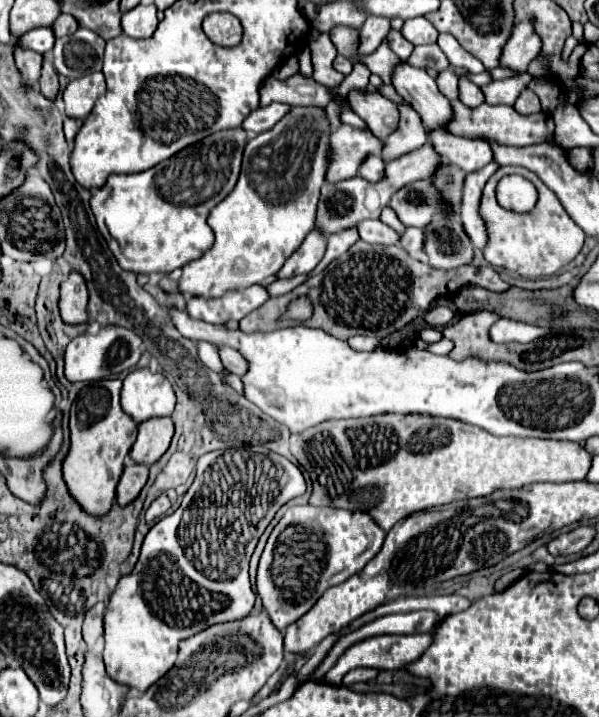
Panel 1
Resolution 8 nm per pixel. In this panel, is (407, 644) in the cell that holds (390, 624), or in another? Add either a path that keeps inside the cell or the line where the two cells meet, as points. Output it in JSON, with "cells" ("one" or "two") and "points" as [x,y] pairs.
{"cells":"two","points":[[344,653],[355,643],[366,641],[371,637],[378,637],[379,635],[412,635],[432,630]]}

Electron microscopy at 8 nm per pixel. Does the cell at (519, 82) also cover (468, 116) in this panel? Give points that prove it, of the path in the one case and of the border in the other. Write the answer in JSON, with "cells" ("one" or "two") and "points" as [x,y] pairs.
{"cells":"two","points":[[484,102],[488,103],[489,105],[503,104],[514,106]]}

